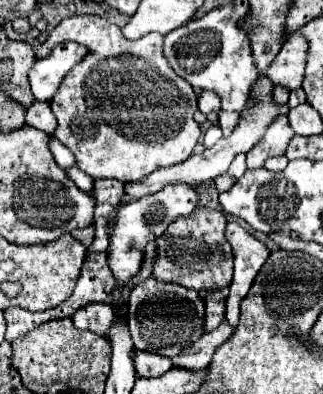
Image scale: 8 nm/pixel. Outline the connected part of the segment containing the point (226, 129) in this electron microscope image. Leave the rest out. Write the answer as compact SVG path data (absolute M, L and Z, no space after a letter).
M226 111L218 113L218 123L220 123L220 129L222 129L224 137L234 131L238 121L240 121L240 113L226 113Z

